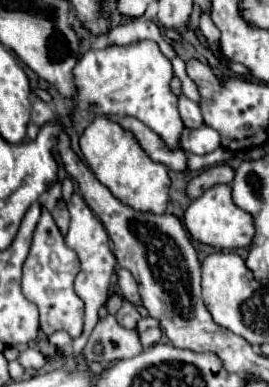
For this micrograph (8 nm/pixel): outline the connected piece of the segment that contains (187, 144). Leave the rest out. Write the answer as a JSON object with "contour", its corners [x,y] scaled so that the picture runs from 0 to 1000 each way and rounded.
{"contour":[[[740,326],[740,331],[680,331],[673,346],[673,382],[703,398],[762,403],[814,382],[814,346],[784,326]]]}

